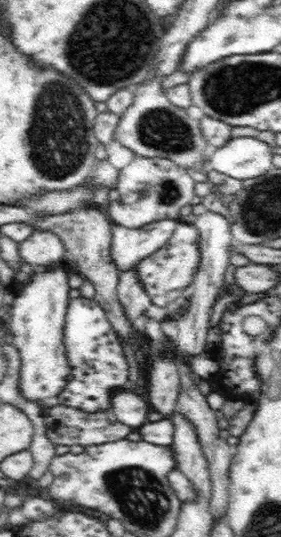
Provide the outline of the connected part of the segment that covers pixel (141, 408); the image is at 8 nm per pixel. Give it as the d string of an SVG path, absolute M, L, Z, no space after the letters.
M125 389L114 393L111 409L121 423L133 428L146 425L149 412L152 410L146 399L134 391Z

